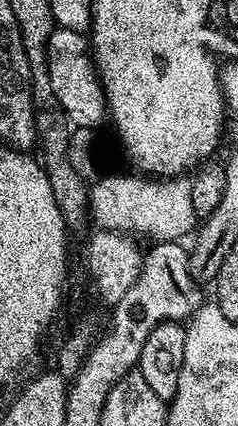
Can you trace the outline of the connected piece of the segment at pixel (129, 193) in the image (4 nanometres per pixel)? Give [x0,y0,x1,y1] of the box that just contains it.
[89,175,196,241]

